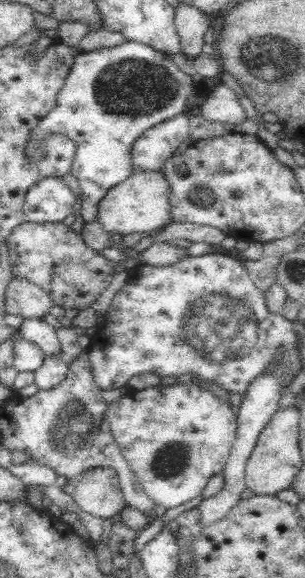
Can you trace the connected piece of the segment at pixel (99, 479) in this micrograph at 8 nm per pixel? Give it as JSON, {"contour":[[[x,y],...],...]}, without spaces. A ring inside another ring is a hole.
{"contour":[[[110,467],[89,469],[69,483],[75,487],[73,501],[83,513],[104,520],[120,513],[126,506],[117,473]]]}

